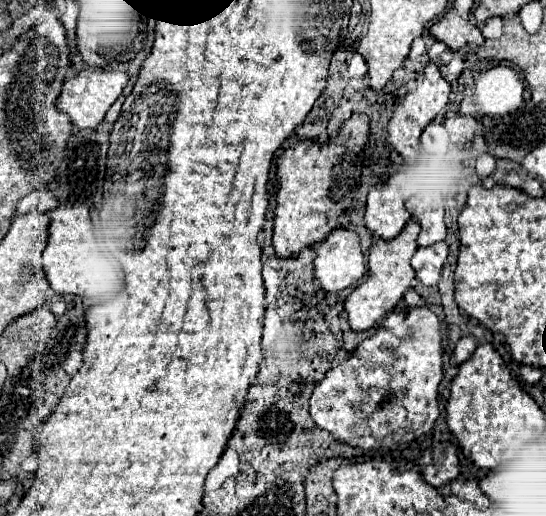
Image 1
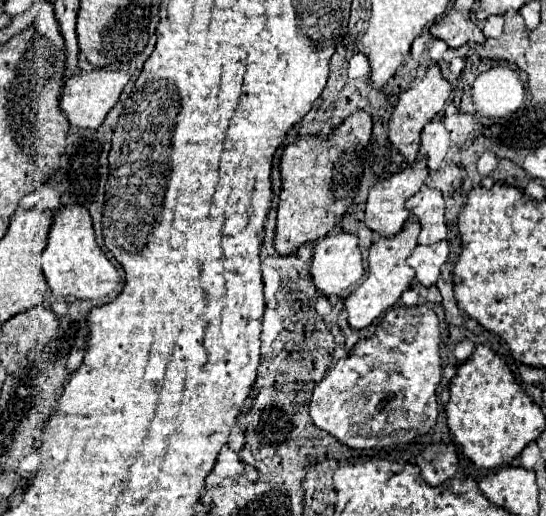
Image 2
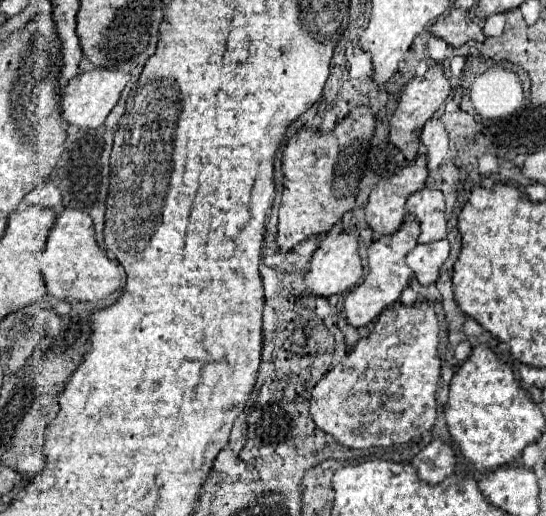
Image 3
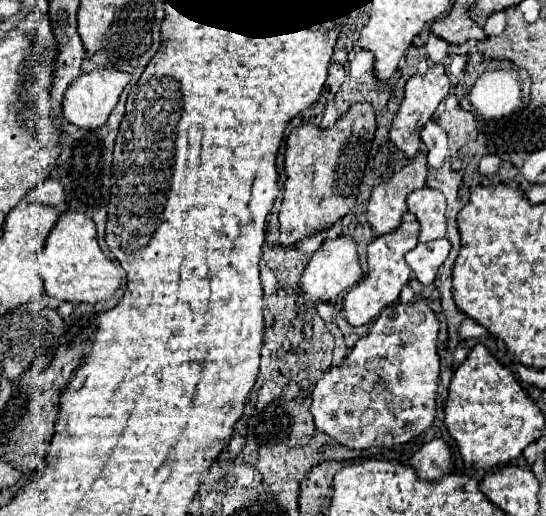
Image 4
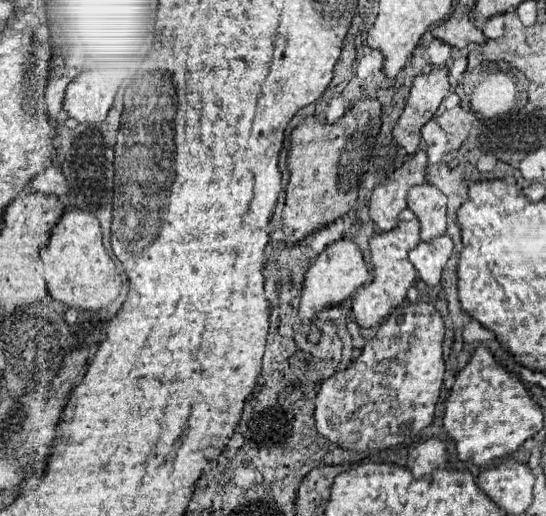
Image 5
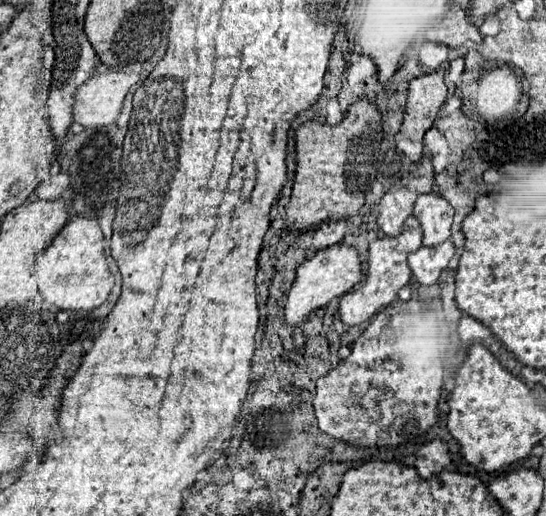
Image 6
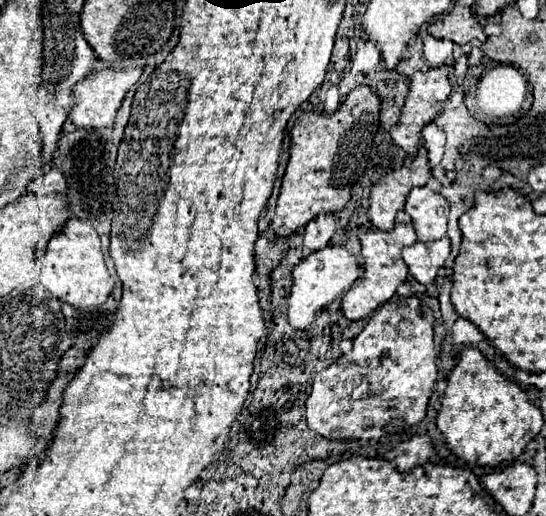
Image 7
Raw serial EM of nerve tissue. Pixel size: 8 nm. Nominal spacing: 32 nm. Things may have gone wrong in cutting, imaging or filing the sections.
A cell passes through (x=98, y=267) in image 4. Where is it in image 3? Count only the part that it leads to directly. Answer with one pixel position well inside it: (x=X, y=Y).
(x=75, y=268)

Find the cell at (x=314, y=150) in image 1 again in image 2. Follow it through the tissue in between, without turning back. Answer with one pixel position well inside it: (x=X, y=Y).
(x=320, y=176)

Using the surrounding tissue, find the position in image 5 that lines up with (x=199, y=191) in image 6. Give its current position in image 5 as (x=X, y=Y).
(x=198, y=208)

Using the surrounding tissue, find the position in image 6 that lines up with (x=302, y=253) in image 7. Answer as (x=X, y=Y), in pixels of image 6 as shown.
(x=308, y=250)

